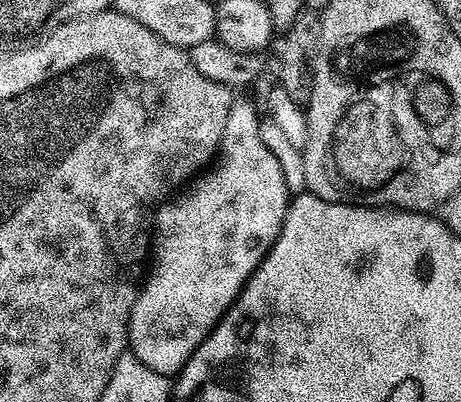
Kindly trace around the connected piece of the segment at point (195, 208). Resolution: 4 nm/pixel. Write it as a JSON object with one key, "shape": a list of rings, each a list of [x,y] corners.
{"shape":[[[233,101],[214,164],[209,165],[187,189],[169,197],[156,208],[154,233],[150,238],[150,269],[139,287],[128,321],[131,353],[154,372],[179,375],[198,344],[206,340],[221,316],[236,303],[236,297],[248,283],[249,276],[260,267],[280,234],[290,193],[282,167],[263,143],[261,125],[262,118],[256,115],[250,103]]]}

